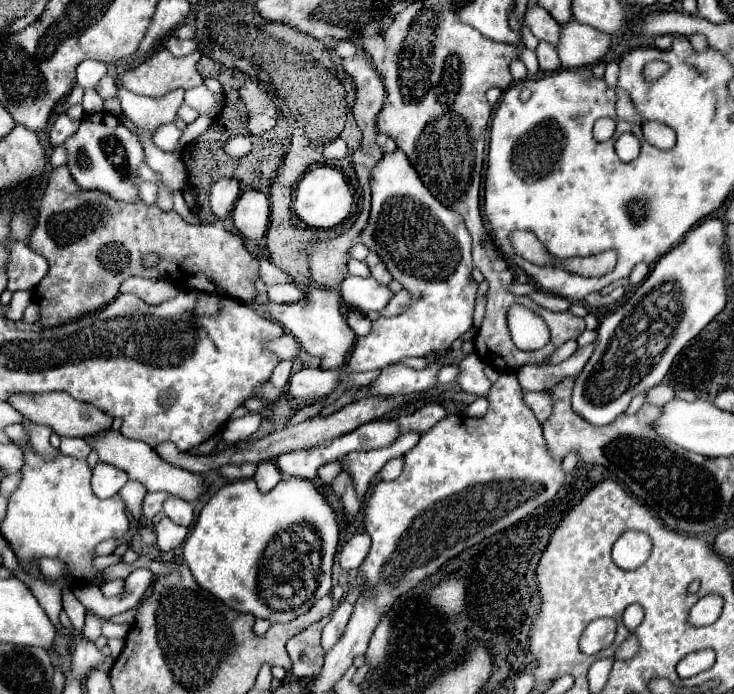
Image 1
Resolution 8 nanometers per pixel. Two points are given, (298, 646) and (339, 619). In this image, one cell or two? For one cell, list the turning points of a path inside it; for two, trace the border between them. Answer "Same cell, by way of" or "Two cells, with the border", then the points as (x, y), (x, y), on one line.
Two cells, with the border (326, 654), (321, 645), (321, 633), (324, 629), (324, 626), (328, 623), (329, 617)

